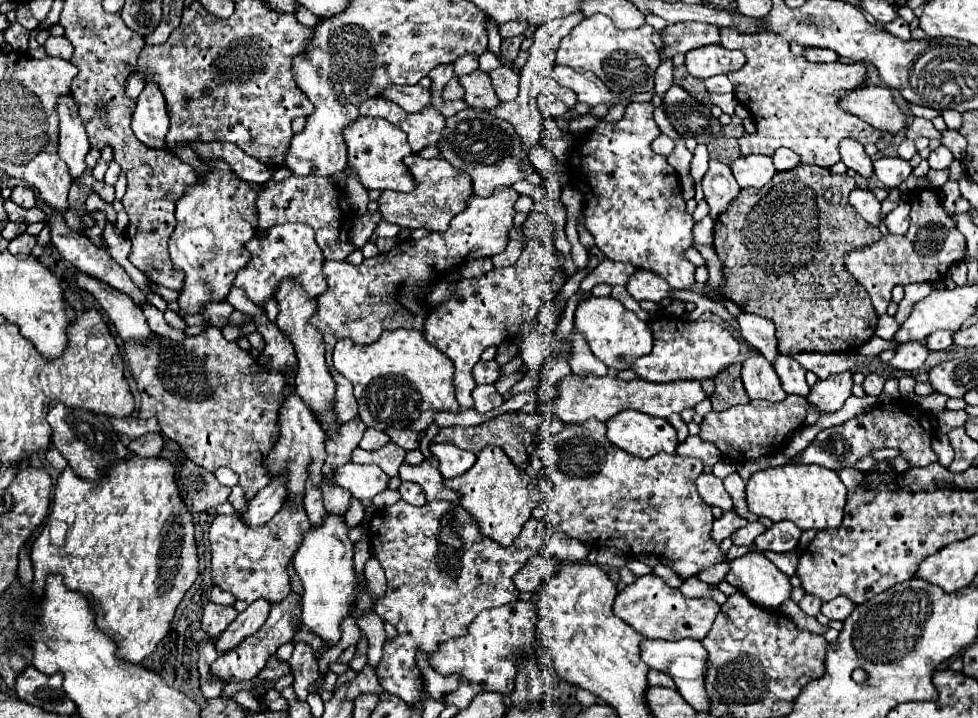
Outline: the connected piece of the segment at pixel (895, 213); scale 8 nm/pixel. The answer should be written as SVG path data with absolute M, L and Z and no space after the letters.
M901 196L901 202L895 210L891 210L885 218L885 224L891 234L905 234L909 228L909 200L907 196Z

